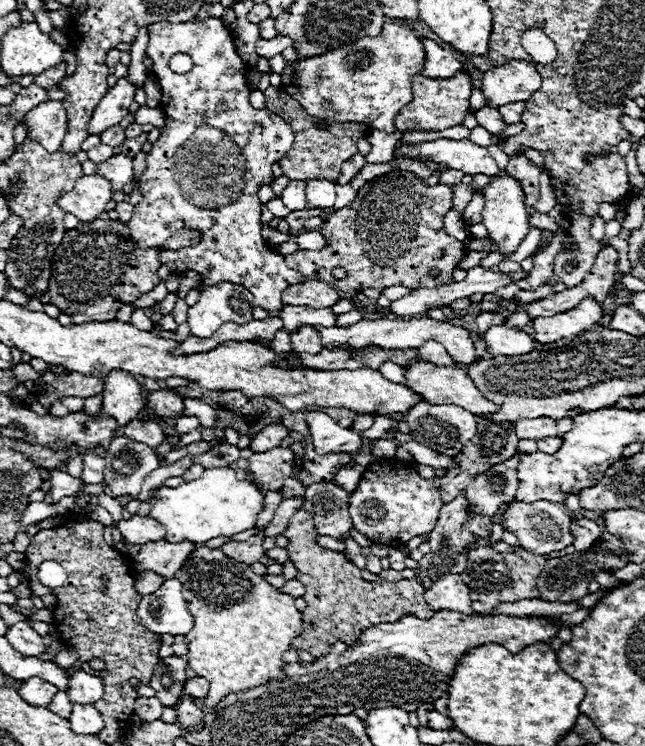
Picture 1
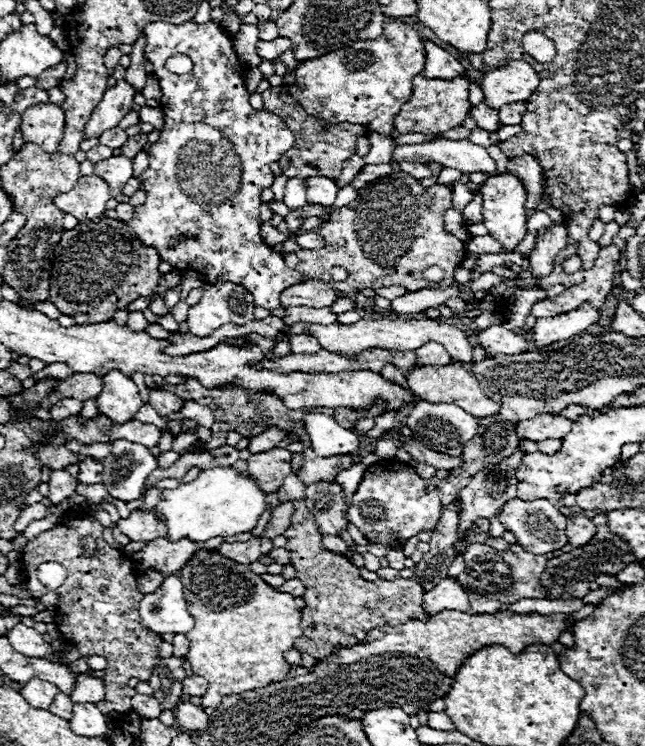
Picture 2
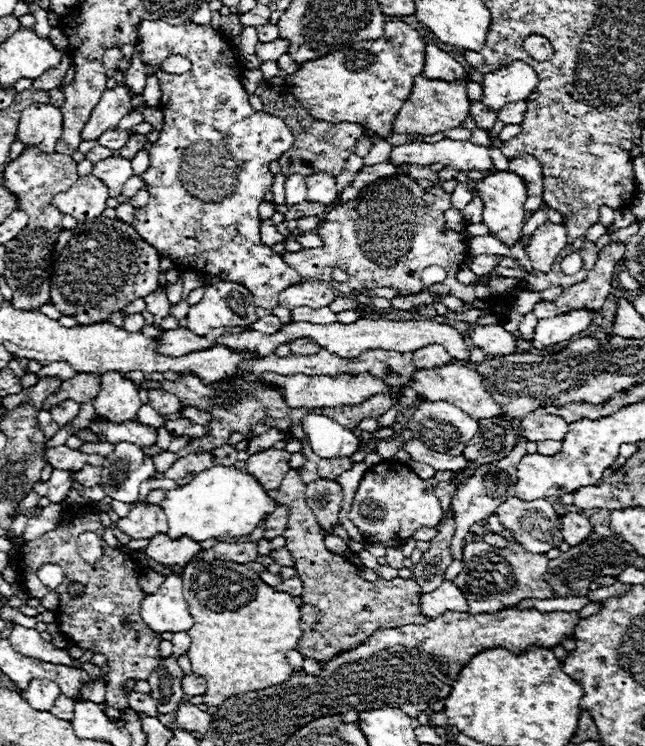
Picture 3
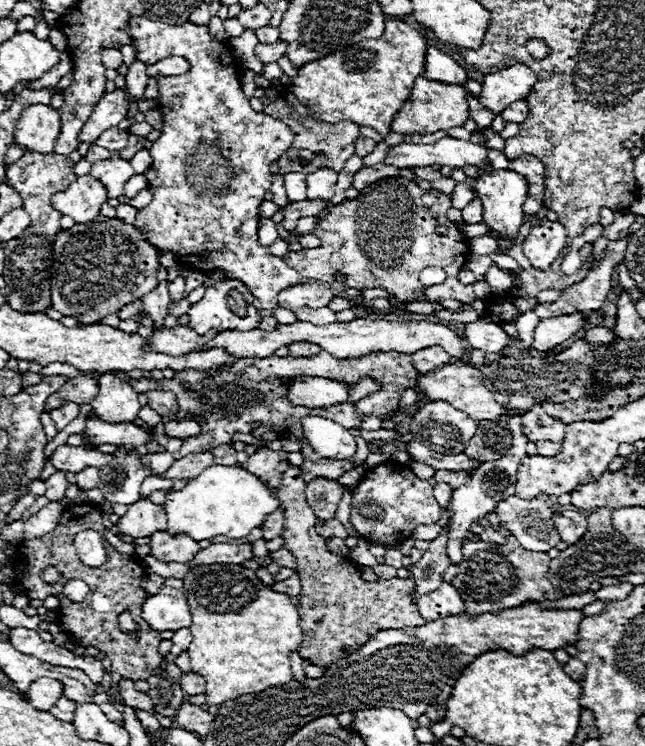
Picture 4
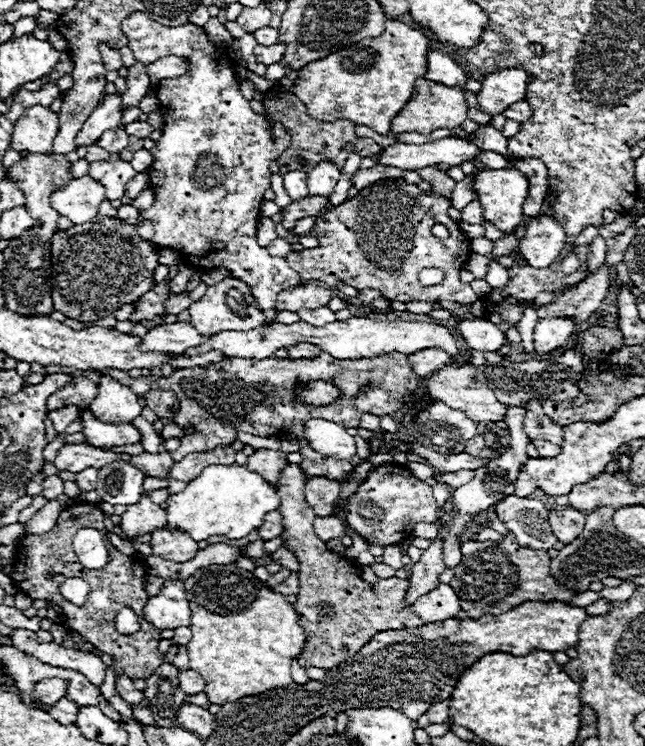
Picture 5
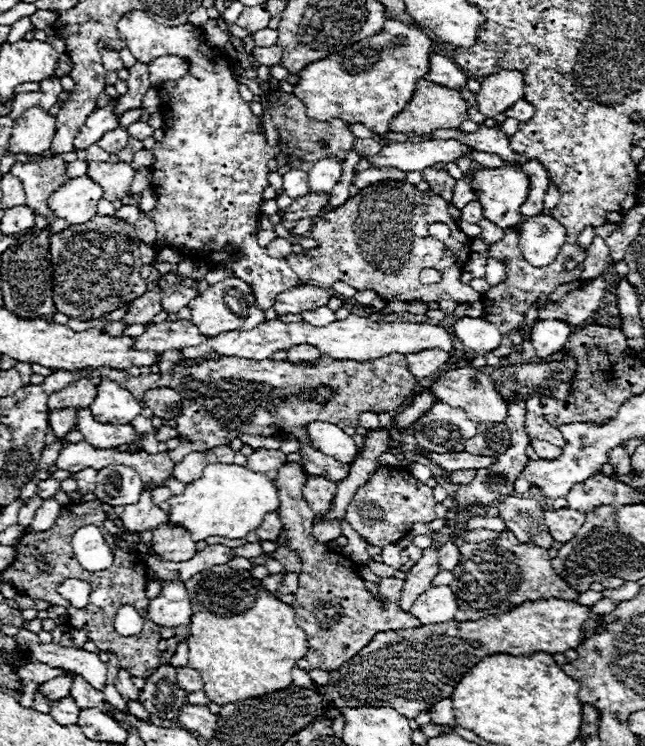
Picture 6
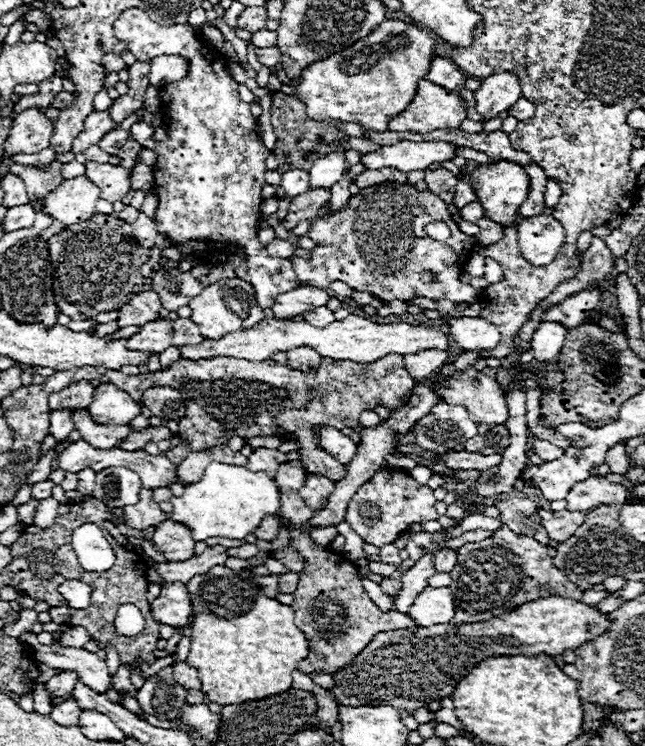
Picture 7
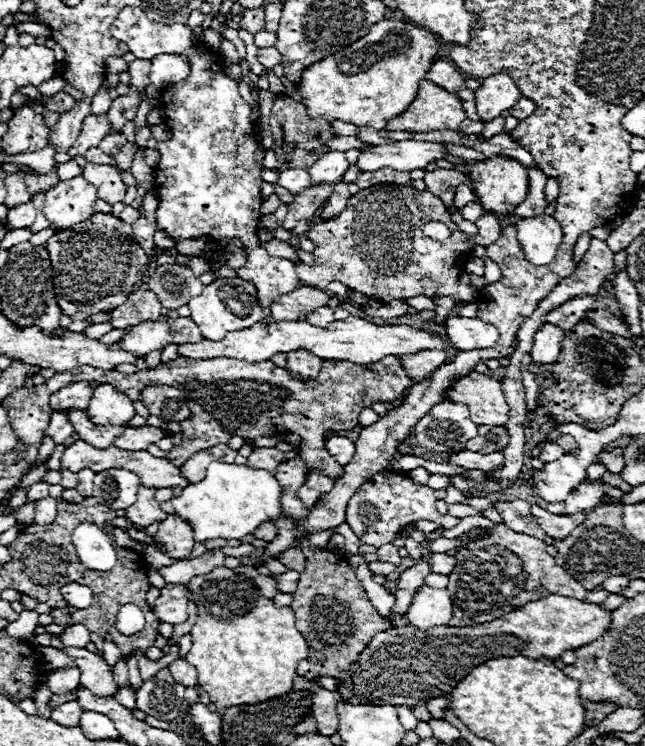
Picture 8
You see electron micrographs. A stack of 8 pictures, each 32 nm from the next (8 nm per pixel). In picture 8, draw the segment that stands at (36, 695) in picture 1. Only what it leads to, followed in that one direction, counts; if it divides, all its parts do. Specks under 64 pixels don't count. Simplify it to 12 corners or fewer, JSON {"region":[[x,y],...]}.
{"region":[[60,668],[48,678],[52,694],[72,692],[80,684],[78,668]]}

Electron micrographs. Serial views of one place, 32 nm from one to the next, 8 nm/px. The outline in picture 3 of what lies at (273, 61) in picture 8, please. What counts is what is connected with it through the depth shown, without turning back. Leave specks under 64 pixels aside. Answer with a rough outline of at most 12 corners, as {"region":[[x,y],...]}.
{"region":[[284,38],[258,42],[256,56],[262,62],[278,60],[288,52],[290,42]]}

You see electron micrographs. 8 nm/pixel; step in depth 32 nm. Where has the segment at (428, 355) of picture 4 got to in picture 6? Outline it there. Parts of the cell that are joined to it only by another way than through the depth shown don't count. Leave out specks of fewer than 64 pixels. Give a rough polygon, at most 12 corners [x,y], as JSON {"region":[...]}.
{"region":[[438,348],[408,354],[418,380],[440,372],[450,354]]}

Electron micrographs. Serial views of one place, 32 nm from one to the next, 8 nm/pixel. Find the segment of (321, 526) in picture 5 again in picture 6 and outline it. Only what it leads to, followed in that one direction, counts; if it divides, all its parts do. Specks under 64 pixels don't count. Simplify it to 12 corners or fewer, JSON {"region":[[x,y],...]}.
{"region":[[340,520],[315,521],[312,533],[328,544],[342,536]]}

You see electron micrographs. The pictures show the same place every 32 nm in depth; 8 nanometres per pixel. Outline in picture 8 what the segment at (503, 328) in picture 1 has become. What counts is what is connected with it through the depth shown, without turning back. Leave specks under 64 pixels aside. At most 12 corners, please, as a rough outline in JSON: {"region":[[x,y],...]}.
{"region":[[446,318],[458,350],[492,348],[498,330],[480,318]]}

